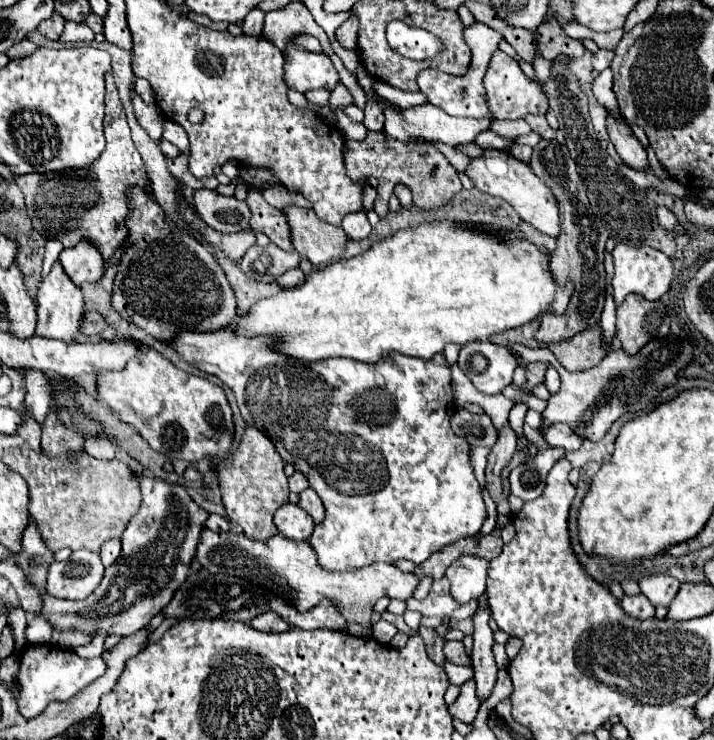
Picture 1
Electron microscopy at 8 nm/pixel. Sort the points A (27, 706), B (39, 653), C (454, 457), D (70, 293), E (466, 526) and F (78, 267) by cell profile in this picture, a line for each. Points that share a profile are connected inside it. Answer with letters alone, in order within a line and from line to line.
A B
C E
D
F

